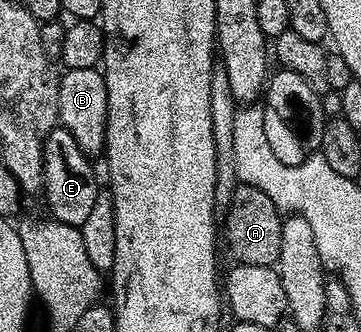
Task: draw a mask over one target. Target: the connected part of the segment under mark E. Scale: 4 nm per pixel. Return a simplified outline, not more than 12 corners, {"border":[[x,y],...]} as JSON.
{"border":[[54,128],[44,140],[51,220],[79,227],[102,191],[89,154]]}

